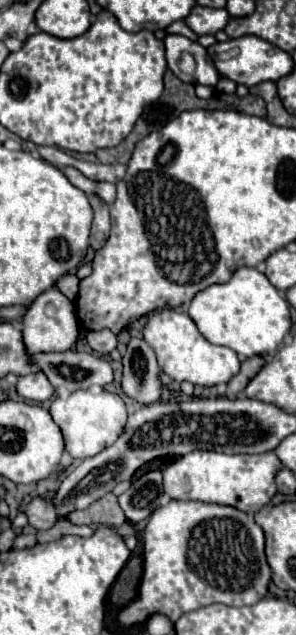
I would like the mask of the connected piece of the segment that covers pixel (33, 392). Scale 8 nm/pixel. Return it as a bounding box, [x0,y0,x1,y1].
[16,374,54,402]

